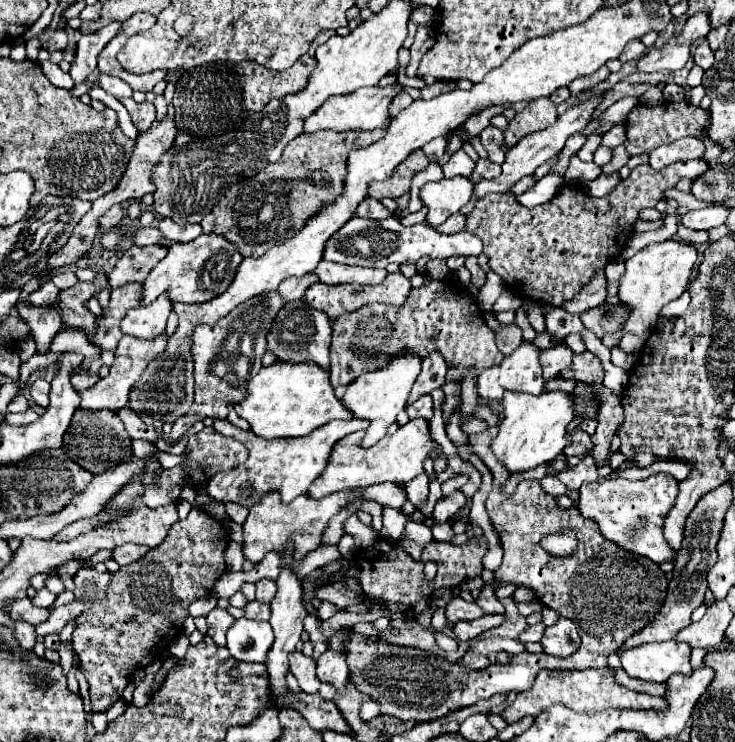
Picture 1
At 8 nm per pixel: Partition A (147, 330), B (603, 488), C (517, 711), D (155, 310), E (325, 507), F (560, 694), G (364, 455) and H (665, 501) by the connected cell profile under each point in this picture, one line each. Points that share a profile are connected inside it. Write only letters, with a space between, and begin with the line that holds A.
A D
B H
C F
E
G

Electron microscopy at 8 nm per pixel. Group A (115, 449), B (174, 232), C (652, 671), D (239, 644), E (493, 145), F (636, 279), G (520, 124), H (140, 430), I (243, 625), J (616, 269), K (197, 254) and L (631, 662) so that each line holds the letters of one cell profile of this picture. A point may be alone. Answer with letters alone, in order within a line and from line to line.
A
B
C L
D I
E
F
G
H
J
K

